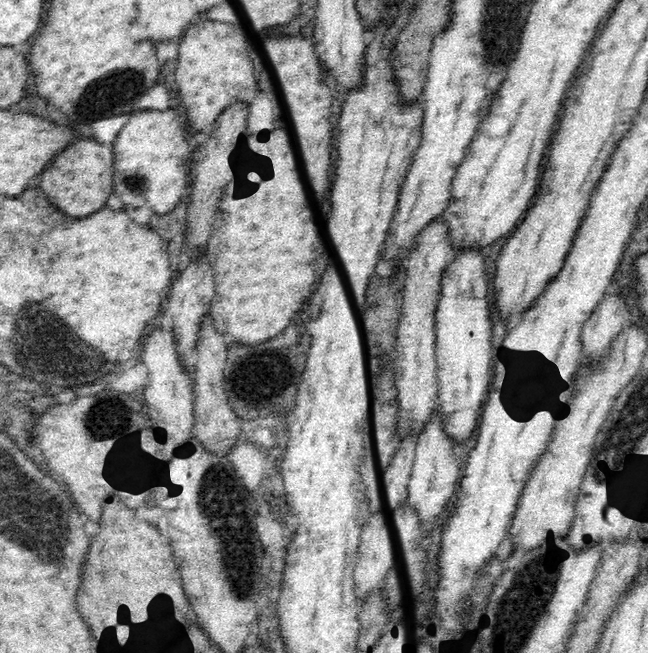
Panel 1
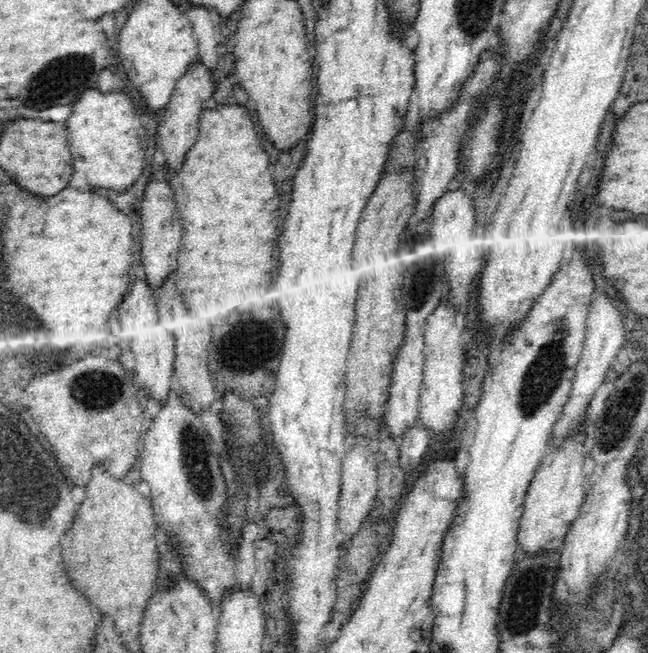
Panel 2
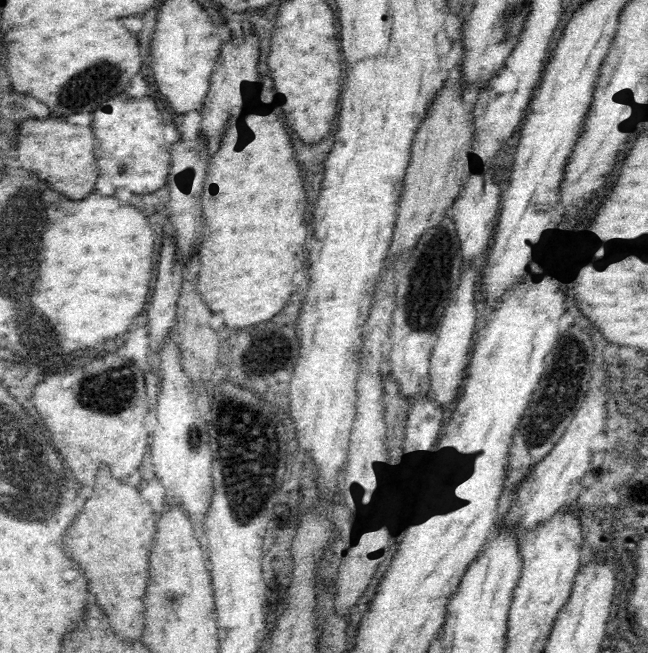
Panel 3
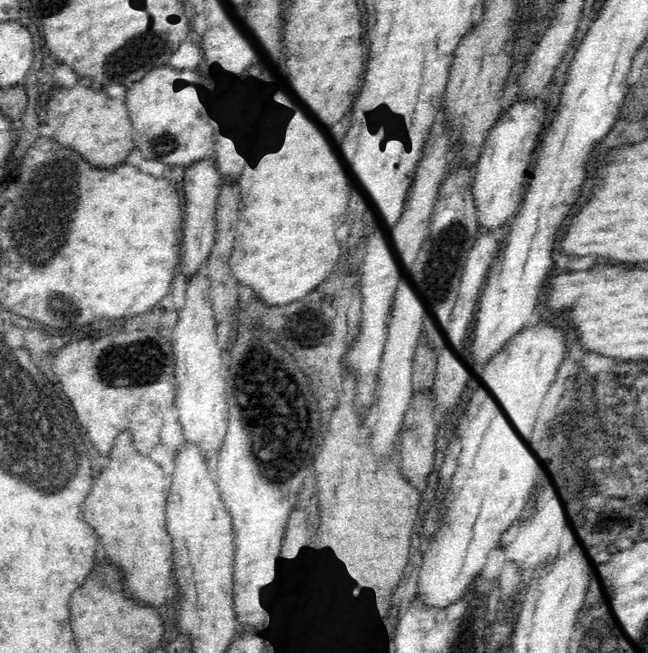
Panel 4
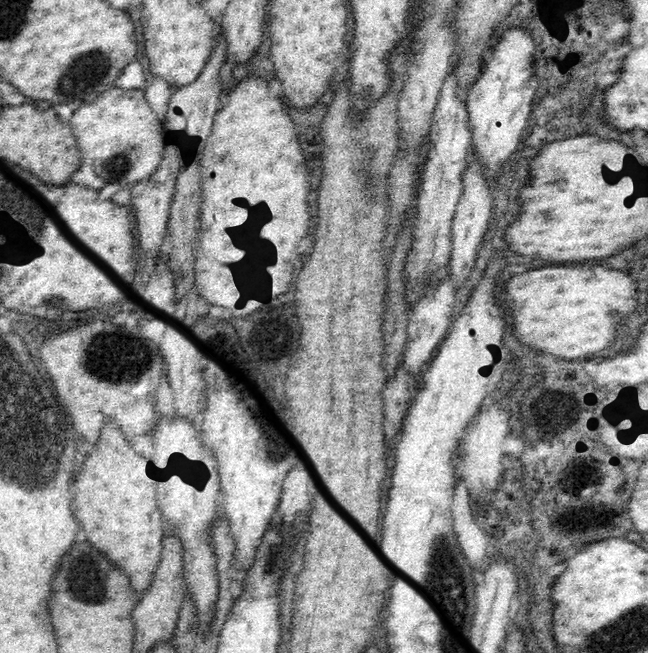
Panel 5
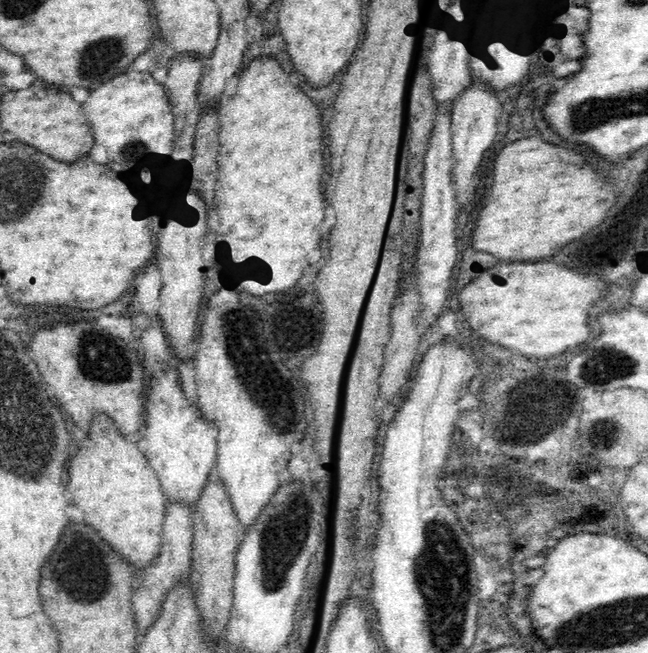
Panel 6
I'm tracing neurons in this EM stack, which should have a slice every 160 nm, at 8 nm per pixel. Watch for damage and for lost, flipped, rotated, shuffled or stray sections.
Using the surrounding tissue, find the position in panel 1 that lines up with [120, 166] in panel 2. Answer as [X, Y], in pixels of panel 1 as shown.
[160, 178]

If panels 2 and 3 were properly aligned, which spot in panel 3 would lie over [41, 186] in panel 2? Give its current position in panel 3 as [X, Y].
[68, 199]

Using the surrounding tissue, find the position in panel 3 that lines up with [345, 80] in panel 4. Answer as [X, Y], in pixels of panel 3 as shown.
[328, 76]

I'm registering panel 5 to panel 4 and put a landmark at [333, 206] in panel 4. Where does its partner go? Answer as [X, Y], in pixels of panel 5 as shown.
[289, 226]

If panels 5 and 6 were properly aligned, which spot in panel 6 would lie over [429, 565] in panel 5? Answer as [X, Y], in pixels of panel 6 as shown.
[428, 554]

